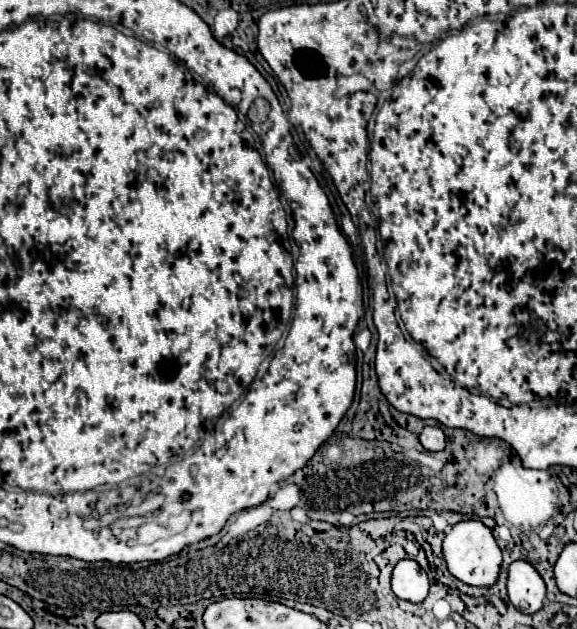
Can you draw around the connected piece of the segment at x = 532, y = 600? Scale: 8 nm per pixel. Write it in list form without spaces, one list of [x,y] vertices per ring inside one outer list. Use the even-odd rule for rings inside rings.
[[[514,561],[508,569],[508,597],[522,613],[536,613],[546,599],[546,585],[528,561]]]

